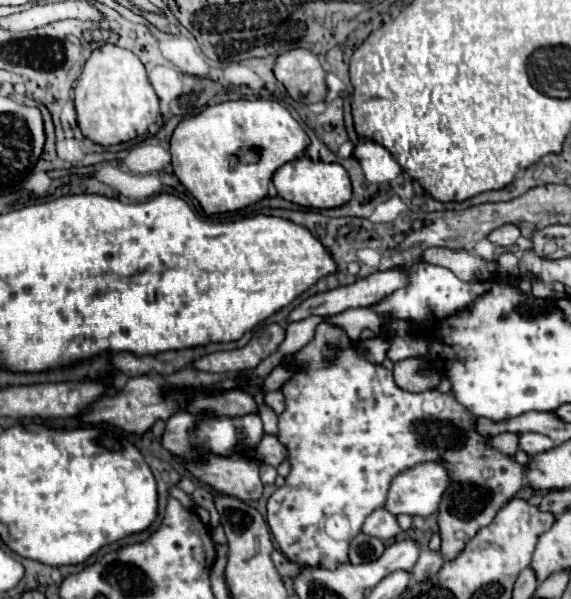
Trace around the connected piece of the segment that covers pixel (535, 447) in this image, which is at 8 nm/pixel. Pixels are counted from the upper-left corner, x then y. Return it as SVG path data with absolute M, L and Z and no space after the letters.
M527 432L527 434L521 434L519 436L519 448L523 452L527 452L529 456L535 456L535 454L541 454L541 452L551 450L553 444L551 444L551 438L549 436Z

